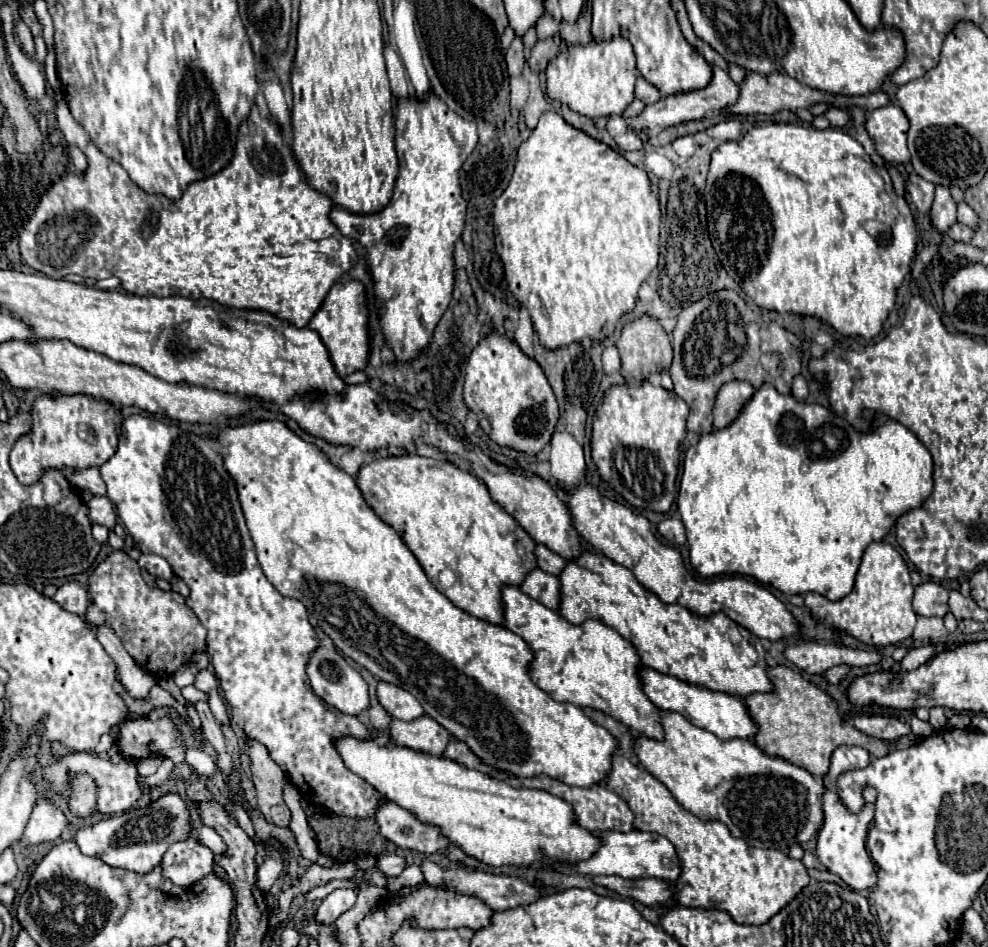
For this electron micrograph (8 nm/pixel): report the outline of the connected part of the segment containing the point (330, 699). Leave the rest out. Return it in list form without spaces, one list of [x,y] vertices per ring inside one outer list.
[[[318,646],[310,654],[310,660],[306,664],[306,674],[308,674],[308,680],[310,680],[312,688],[314,688],[314,692],[326,704],[338,708],[340,712],[356,716],[356,714],[360,714],[362,710],[368,708],[368,684],[336,650],[330,650],[326,646]]]

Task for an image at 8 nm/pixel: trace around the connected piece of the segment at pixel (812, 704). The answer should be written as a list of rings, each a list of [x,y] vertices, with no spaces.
[[[776,666],[768,670],[768,676],[774,684],[772,694],[750,694],[744,698],[750,716],[758,724],[758,734],[754,738],[756,746],[772,756],[780,756],[814,776],[826,776],[830,768],[832,752],[842,744],[852,744],[868,750],[872,756],[886,756],[890,752],[890,744],[872,736],[862,734],[854,726],[846,726],[838,704],[830,694],[822,692],[816,684],[804,680],[798,672]]]

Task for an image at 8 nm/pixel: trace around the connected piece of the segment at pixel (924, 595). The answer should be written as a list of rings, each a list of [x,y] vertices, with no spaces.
[[[924,582],[916,586],[912,606],[918,616],[942,618],[948,612],[948,592],[938,582]]]

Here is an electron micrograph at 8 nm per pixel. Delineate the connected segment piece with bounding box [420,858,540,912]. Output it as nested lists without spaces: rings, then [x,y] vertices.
[[[422,860],[420,870],[424,874],[424,882],[434,886],[434,888],[444,888],[450,892],[458,892],[462,896],[476,896],[480,898],[488,908],[492,908],[494,912],[504,910],[504,908],[514,908],[516,904],[530,904],[532,900],[538,898],[538,890],[530,884],[526,884],[522,878],[510,878],[510,876],[496,876],[496,874],[486,874],[486,872],[468,872],[464,868],[442,868],[440,864],[432,862],[432,860]]]

